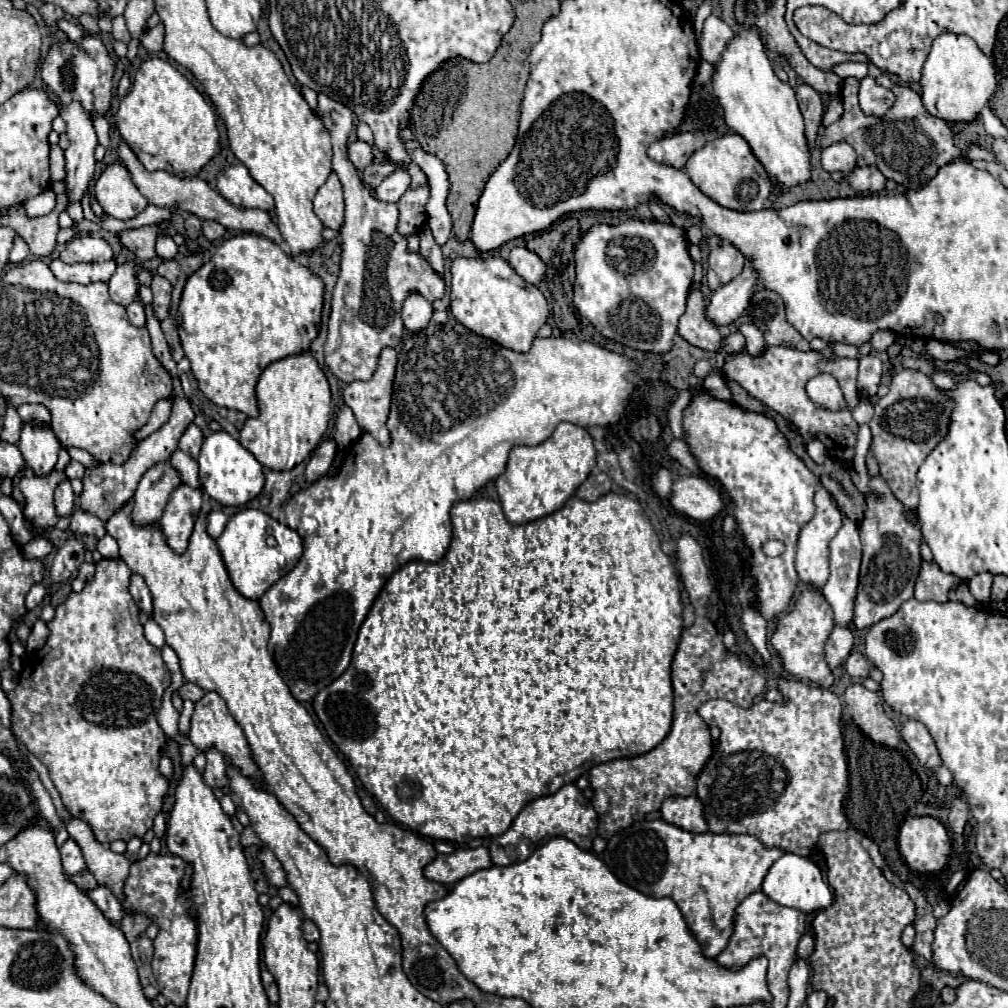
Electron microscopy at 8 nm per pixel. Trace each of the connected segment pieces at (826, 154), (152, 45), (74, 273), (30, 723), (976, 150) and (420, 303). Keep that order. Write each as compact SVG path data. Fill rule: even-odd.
M844 141L834 143L834 145L830 145L828 149L822 151L822 167L828 173L834 173L834 171L850 173L856 167L856 153Z
M158 23L154 29L150 29L146 35L142 35L142 45L150 51L150 53L156 53L162 49L164 45L164 25Z
M60 259L50 261L50 269L54 275L62 281L74 281L80 285L88 285L94 281L104 281L108 283L112 273L114 273L114 261L104 261L104 263L62 263Z
M118 557L118 559L102 559L100 563L96 563L96 575L92 581L88 581L84 585L84 589L80 593L70 593L70 597L56 607L56 617L48 623L50 629L50 637L46 641L46 645L34 653L32 661L28 663L28 667L22 671L20 675L20 683L16 685L14 691L8 693L8 699L12 703L12 727L16 737L26 745L26 749L40 759L48 771L50 777L56 785L56 789L60 791L62 803L66 805L66 809L76 817L82 819L90 825L94 837L100 843L112 843L116 839L124 839L130 841L132 837L144 837L144 833L152 827L154 817L160 813L162 809L162 799L168 791L168 781L158 773L158 761L160 761L160 749L166 743L166 735L162 731L162 727L158 725L158 709L162 705L162 695L166 691L166 687L170 687L170 673L160 657L160 649L154 647L152 643L146 641L144 637L144 629L138 621L138 605L134 603L128 585L130 585L130 577L132 571L128 569L128 565Z
M970 145L968 147L968 157L970 159L984 159L984 161L994 161L994 153L986 147L980 147L980 145Z
M418 293L408 295L408 299L402 307L404 327L412 333L418 333L428 325L430 317L432 317L432 305L426 299L422 299L422 295L418 295Z

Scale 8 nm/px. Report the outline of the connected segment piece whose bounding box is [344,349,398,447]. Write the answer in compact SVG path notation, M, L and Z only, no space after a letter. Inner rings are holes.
M384 349L380 355L380 363L376 373L372 375L370 381L354 381L344 389L344 401L346 405L354 411L358 425L370 433L372 437L376 437L380 441L380 445L388 447L390 445L390 433L386 429L386 419L390 413L390 399L392 399L392 383L394 383L394 369L396 369L396 351L394 349Z

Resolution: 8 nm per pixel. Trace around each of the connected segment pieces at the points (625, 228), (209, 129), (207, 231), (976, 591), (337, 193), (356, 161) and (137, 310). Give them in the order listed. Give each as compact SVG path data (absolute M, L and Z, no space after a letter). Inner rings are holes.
M658 221L594 225L582 235L574 259L574 303L598 333L638 351L670 351L694 275L684 229Z
M152 57L140 65L128 95L120 101L116 113L116 125L120 135L126 139L130 149L136 153L140 163L148 171L168 171L176 177L194 177L216 153L218 153L218 127L216 115L200 91L168 61Z
M204 221L202 233L204 233L206 239L220 239L226 233L226 229L220 223L216 223L216 221Z
M984 571L984 573L978 573L974 575L970 581L968 581L968 587L972 591L972 595L976 597L978 603L988 603L990 601L990 589L992 589L992 573Z
M336 173L318 189L314 197L314 213L320 217L324 227L340 229L344 225L344 193Z
M354 141L348 145L348 157L358 171L364 171L372 163L372 149L364 141Z
M140 301L130 303L130 307L126 307L126 311L128 311L128 321L130 321L134 327L144 327L146 315L144 315L144 305L142 305Z

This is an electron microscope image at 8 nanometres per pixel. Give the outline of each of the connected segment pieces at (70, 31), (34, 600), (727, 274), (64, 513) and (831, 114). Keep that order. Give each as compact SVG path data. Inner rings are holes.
M62 19L60 23L58 23L58 27L60 30L64 31L78 47L80 47L80 41L84 39L84 29L80 27L80 25L76 25L76 23L72 23L72 21L66 21L66 19Z
M36 583L36 585L30 589L30 593L26 595L26 607L28 607L28 609L34 609L34 607L44 599L44 595L46 595L46 587L44 587L42 583Z
M728 241L714 247L708 255L708 265L716 271L720 283L728 283L734 277L738 277L740 271L744 269L744 263L746 263L746 257Z
M62 481L54 491L54 507L58 517L68 517L74 511L74 491L70 481Z
M832 95L830 105L828 105L828 111L826 111L824 119L822 119L822 125L826 127L826 125L838 121L840 115L842 115L842 111L844 111L844 109L842 109L842 99L840 99L840 95Z

